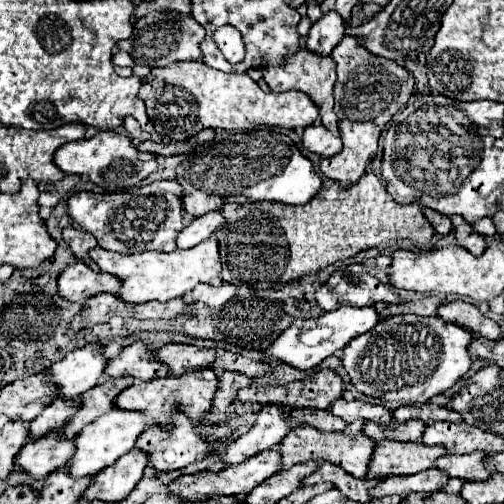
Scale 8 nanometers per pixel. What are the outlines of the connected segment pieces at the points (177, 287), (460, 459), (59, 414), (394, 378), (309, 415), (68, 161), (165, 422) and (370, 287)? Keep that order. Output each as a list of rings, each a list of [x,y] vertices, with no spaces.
[[[208,238],[200,242],[194,248],[188,250],[174,250],[174,252],[142,252],[142,254],[116,254],[116,252],[106,252],[102,248],[92,248],[90,258],[100,266],[102,272],[114,274],[116,278],[122,280],[122,286],[118,290],[118,298],[128,304],[142,304],[150,300],[166,302],[172,298],[182,296],[184,292],[190,292],[198,282],[220,286],[220,272],[222,272],[222,262],[218,256],[218,242],[214,238]]]
[[[464,454],[464,456],[440,456],[436,460],[436,468],[442,470],[450,478],[462,478],[466,482],[482,482],[490,476],[484,468],[486,454]]]
[[[56,398],[50,406],[46,406],[42,410],[40,416],[36,416],[32,422],[30,422],[30,438],[40,438],[48,432],[52,432],[54,428],[60,430],[68,420],[70,420],[70,414],[74,414],[74,410],[78,408],[78,400],[74,402],[62,402],[62,398]]]
[[[390,316],[344,346],[342,368],[354,388],[366,396],[382,402],[426,404],[432,396],[452,388],[470,370],[470,340],[468,330],[450,326],[438,316]]]
[[[288,410],[288,412],[284,412],[284,418],[290,420],[292,424],[314,426],[320,432],[334,432],[334,430],[342,430],[346,426],[346,422],[342,422],[342,418],[330,414],[330,410]]]
[[[112,130],[96,132],[90,140],[76,140],[76,142],[68,142],[68,144],[60,146],[54,152],[54,164],[64,174],[88,176],[90,182],[94,182],[96,186],[100,186],[106,192],[120,192],[120,190],[134,188],[138,184],[138,180],[144,180],[158,168],[156,156],[138,152],[124,134],[116,134]]]
[[[210,368],[194,370],[194,372],[182,374],[178,378],[166,376],[166,378],[156,378],[154,382],[136,382],[134,386],[130,386],[118,394],[118,398],[114,400],[114,406],[120,410],[144,412],[150,418],[150,424],[170,428],[172,426],[172,412],[176,412],[176,410],[184,412],[192,420],[202,420],[204,414],[212,406],[212,398],[214,398],[216,388],[218,388],[218,378]]]
[[[360,264],[338,268],[330,280],[316,290],[314,298],[322,310],[334,310],[340,306],[372,306],[374,302],[400,302],[398,294],[378,278],[370,276]]]

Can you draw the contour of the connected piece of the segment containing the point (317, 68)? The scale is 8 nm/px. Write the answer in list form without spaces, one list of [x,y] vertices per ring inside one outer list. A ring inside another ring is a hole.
[[[306,48],[298,50],[298,54],[286,58],[286,66],[268,66],[262,70],[264,80],[270,86],[272,92],[286,92],[286,90],[300,90],[312,98],[312,102],[318,106],[322,126],[326,126],[334,136],[338,136],[338,120],[334,114],[334,96],[332,88],[336,82],[336,70],[334,60],[330,56],[318,56],[314,52],[306,52]]]

